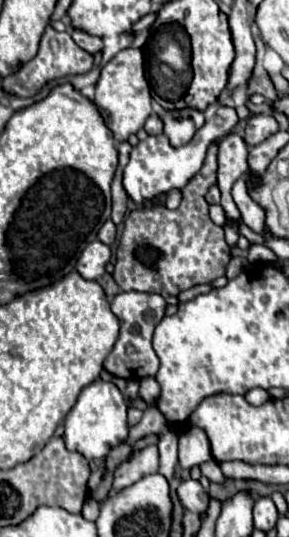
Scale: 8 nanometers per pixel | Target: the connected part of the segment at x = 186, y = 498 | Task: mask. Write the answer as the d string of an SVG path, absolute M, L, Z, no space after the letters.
M194 479L182 481L178 487L178 499L184 509L194 513L204 513L208 509L208 493Z

